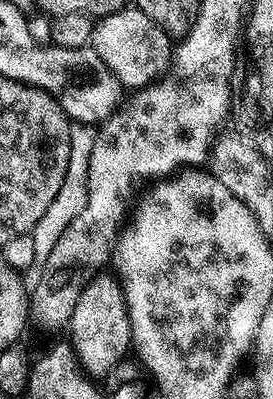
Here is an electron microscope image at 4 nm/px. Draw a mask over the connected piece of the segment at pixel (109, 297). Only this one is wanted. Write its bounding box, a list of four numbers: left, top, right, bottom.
[67,273,133,379]

